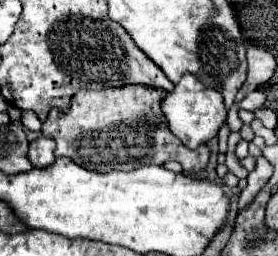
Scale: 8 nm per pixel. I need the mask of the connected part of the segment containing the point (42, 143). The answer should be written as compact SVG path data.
M46 136L34 140L30 144L30 152L28 158L32 162L34 168L48 168L56 158L54 158L54 142Z

